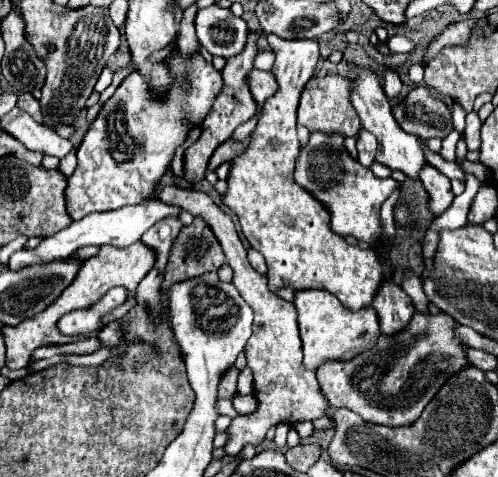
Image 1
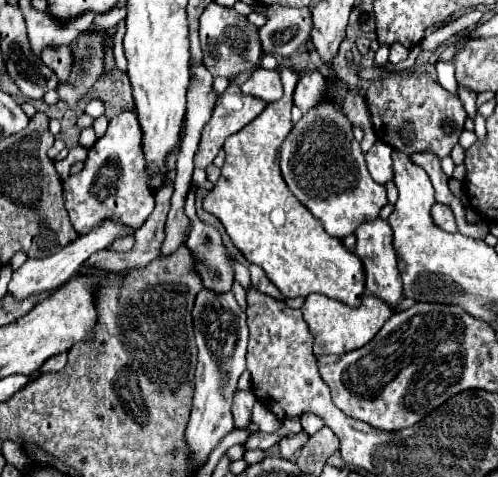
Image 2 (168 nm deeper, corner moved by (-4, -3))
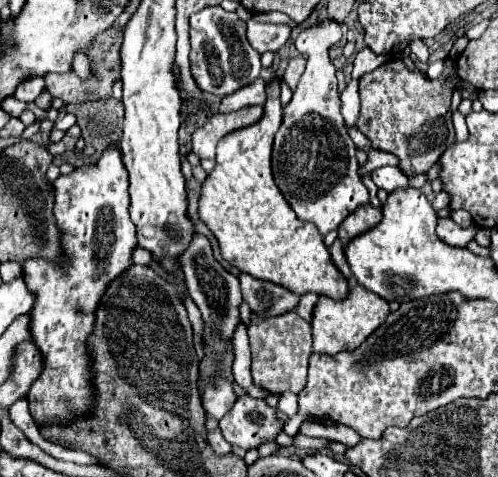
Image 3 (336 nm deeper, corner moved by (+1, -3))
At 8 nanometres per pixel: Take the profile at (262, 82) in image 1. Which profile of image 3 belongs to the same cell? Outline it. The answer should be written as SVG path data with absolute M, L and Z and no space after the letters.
M258 77L254 83L234 91L234 95L228 95L226 99L222 99L220 103L220 113L232 113L238 111L242 107L250 107L250 105L264 105L266 101L266 83L262 77Z

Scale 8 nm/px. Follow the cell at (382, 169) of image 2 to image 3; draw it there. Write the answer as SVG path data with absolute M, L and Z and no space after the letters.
M380 167L372 171L372 181L376 183L376 187L392 193L396 189L408 189L408 177L402 175L402 171L398 171L398 167Z

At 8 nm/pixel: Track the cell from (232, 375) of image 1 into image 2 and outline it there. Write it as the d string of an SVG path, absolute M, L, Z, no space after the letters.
M251 389L245 391L237 391L233 397L233 415L235 415L235 429L245 429L249 425L251 419L251 409L255 405L255 395L251 393Z

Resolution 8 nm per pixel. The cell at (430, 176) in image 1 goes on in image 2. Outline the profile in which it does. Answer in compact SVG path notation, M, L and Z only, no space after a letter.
M435 203L431 207L431 217L435 221L435 225L439 225L441 229L449 231L449 233L455 233L457 231L457 225L455 225L455 215L451 211L449 205L443 205L443 203Z

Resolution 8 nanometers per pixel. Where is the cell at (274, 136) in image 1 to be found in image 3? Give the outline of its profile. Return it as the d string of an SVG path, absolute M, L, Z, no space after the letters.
M278 79L268 83L266 97L264 115L258 123L232 131L218 143L216 167L202 183L200 219L218 239L222 257L238 271L278 283L298 295L312 291L330 299L342 299L348 295L348 281L332 263L320 231L294 215L274 183L270 153L272 139L282 123Z

